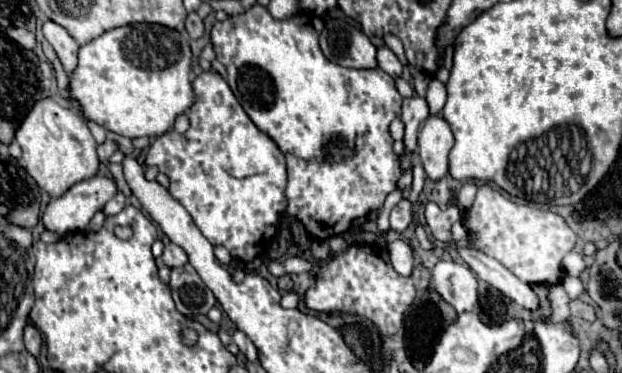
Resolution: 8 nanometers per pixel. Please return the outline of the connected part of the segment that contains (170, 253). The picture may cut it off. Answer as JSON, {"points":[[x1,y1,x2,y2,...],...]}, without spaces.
{"points":[[166,244,164,248,164,264,168,264,170,268,178,268,178,266,184,266,188,262,188,254,176,246,176,244]]}

